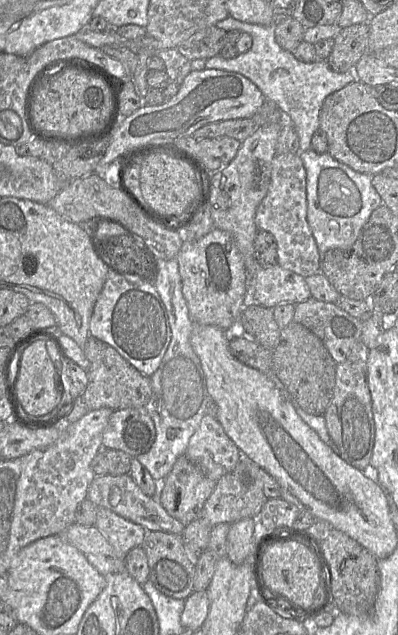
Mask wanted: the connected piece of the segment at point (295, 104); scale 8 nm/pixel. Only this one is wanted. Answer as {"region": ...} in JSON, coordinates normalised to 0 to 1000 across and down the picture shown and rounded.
{"region":[[[573,25],[543,41],[563,49],[595,47],[623,52],[633,60],[631,76],[583,93],[563,93],[550,85],[515,94],[515,109],[593,113],[626,124],[663,150],[666,156],[693,162],[734,191],[746,209],[754,238],[781,230],[786,211],[804,202],[802,180],[819,153],[892,128],[889,112],[849,115],[837,112],[819,94],[769,99],[746,94],[734,82],[719,80],[696,68],[686,39],[618,36]]]}

